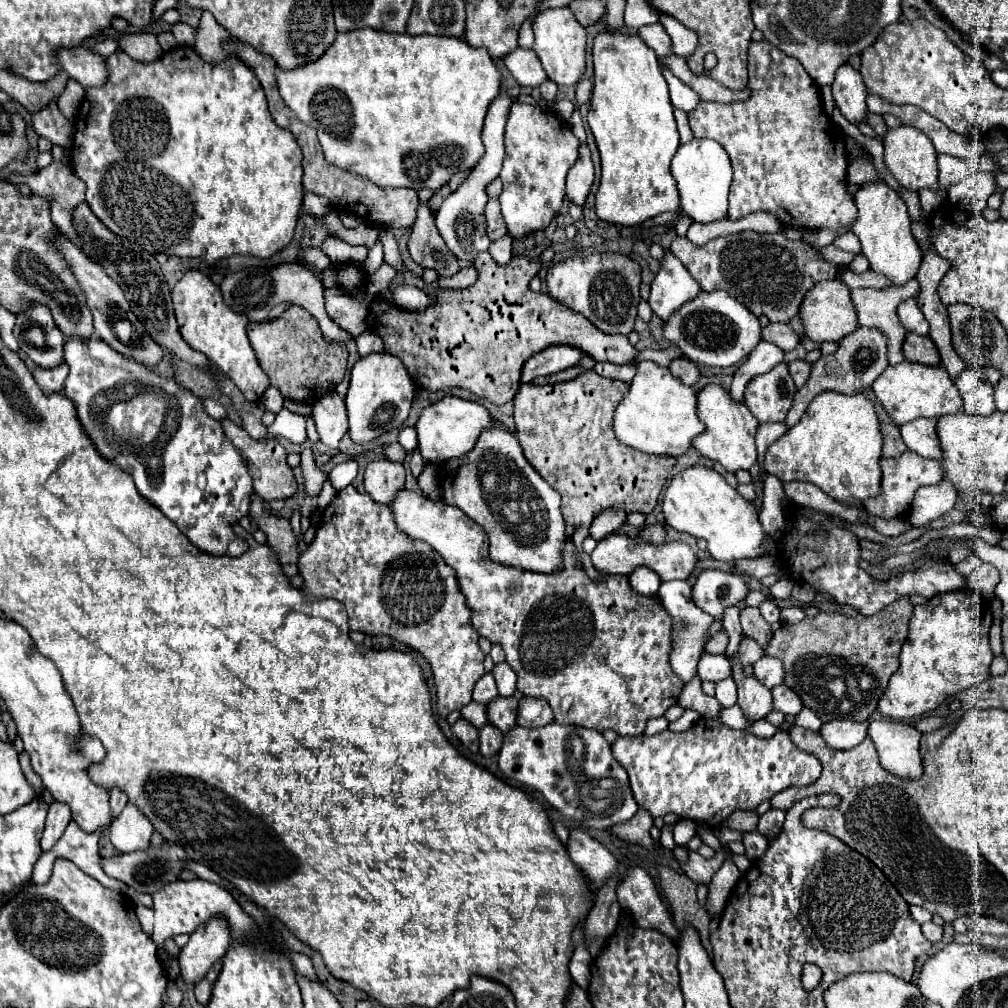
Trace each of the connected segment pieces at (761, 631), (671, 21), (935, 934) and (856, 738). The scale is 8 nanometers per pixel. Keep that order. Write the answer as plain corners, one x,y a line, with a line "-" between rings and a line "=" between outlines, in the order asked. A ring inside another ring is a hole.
744,608
740,614
740,622
742,622
742,630
748,638
756,640
760,646
764,646
770,638
772,638
772,630
766,624
766,620
762,618
758,608
=
662,14
660,16
660,24
666,28
666,32
670,34
672,38
672,46
674,46
674,52
678,56
690,56
698,44
700,44
700,38
698,34
692,30
692,28
686,28
684,24
680,24
676,18
668,16
668,14
=
926,922
922,924
922,932
930,942
938,942
942,938
942,926
936,926
934,922
=
834,720
820,728
820,736
830,748
854,748
866,738
868,722
852,722
852,720

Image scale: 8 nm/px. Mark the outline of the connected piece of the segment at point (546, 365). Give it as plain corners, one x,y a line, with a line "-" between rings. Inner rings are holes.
550,346
526,360
522,368
522,382
532,382
538,376
548,376
578,366
582,356
584,352
574,346

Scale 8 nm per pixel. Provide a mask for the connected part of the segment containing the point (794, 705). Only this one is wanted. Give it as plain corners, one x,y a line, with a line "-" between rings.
776,686
772,692
772,708
782,714
798,714
802,710
802,700
786,686

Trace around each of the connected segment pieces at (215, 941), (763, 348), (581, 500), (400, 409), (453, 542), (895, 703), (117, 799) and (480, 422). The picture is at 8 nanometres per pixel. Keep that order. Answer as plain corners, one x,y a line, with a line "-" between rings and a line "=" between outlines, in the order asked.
212,918
194,934
178,954
180,978
186,984
198,984
204,980
216,960
222,960
230,946
230,930
222,918
=
760,342
748,356
748,360
744,360
740,364
740,368
734,372
734,380
730,386
730,394
734,400
742,402
744,396
744,388
748,384
748,380
752,380
758,374
764,374
768,370
772,370
776,364
782,362
782,350
776,348
776,344
768,344
768,342
=
594,370
560,384
522,384
520,392
514,398
514,420
516,420
516,436
522,446
526,460
534,466
534,470
562,496
562,514
568,528
590,528
592,520
608,510
622,508
626,512
642,512
650,514
658,502
662,486
668,478
670,468
674,466
672,456
654,456
624,446
616,440
612,430
612,412
616,404
622,400
628,390
626,382
610,380
=
376,352
360,358
352,368
352,380
346,394
348,434
354,442
366,444
382,432
398,428
406,422
414,398
414,380
404,362
388,352
=
400,490
396,494
396,500
392,500
392,504
388,504
390,512
394,514
394,522
396,522
396,528
400,528
400,532
404,532
406,536
410,536
412,540
424,540
426,544
430,544
442,558
444,562
456,572
456,578
458,578
458,584
460,584
460,590
464,592
466,596
466,602
468,606
472,608
472,626
478,630
478,634
486,636
490,642
500,642
504,652
506,652
506,662
514,668
516,676
518,676
518,684
516,688
524,694
524,696
532,696
532,698
544,698
548,700
552,712
554,712
554,720
558,724
574,724
574,726
584,726
584,728
596,728
598,732
602,730
614,730
622,736
638,736
644,732
644,726
650,718
656,718
656,716
664,716
664,712
674,706
678,702
678,696
684,688
684,684
678,680
678,676
672,672
670,664
668,664
668,652
670,652
670,644
672,644
672,620
670,616
664,612
660,600
654,596
642,596
638,592
632,590
632,586
628,584
628,578
626,576
608,576
604,582
594,582
586,576
584,570
580,570
576,564
574,564
574,558
572,558
572,542
566,540
564,544
564,570
562,574
536,574
536,572
526,572
522,568
510,568
510,566
502,566
502,564
496,564
496,562
490,562
488,560
488,536
484,534
484,530
474,522
470,520
462,510
458,510
456,506
450,506
450,504
436,504
434,500
428,500
426,496
414,492
414,490
=
972,588
944,592
926,604
914,606
914,612
912,612
910,624
908,624
908,636
906,636
906,640
902,644
902,652
900,652
900,666
892,674
884,696
878,700
876,710
884,718
894,718
894,720
920,716
920,714
934,710
946,696
956,694
966,688
974,688
980,682
988,680
990,664
994,660
992,650
990,650
990,640
988,640
990,624
992,624
990,604
984,602
982,592
976,592
=
112,788
112,790
110,790
110,808
112,808
112,818
116,818
116,816
124,810
126,804
128,804
126,794
124,794
122,790
118,790
118,788
=
446,394
442,400
426,406
420,414
420,418
416,422
418,450
424,456
424,460
430,464
438,464
438,462
444,462
448,458
458,458
474,448
480,432
490,422
492,422
492,418
482,404

